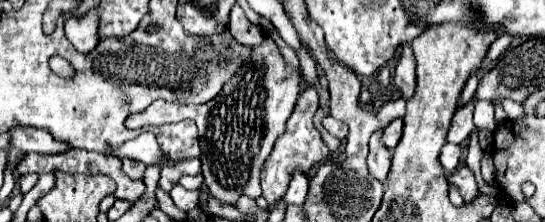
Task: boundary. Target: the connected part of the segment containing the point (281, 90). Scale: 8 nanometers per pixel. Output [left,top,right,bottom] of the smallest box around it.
[127,34,299,206]

